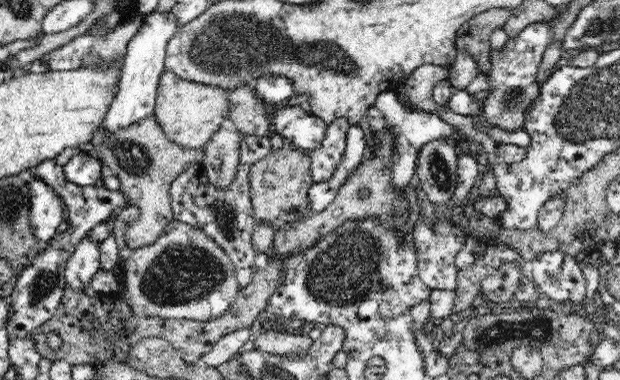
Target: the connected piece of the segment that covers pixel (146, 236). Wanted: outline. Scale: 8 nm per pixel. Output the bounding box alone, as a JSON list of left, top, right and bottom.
[89,117,204,249]

